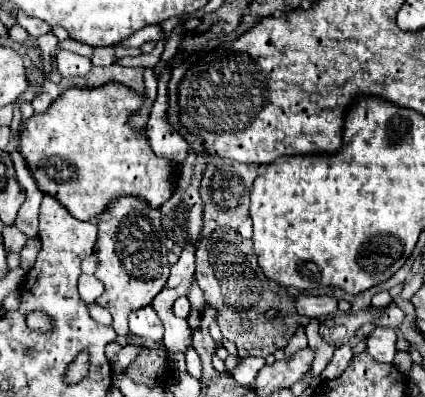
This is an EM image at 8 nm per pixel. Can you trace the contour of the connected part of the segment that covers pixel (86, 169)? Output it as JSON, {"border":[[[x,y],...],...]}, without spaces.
{"border":[[[109,82],[97,88],[69,88],[51,102],[47,112],[27,118],[17,138],[17,152],[25,158],[27,168],[35,178],[39,190],[67,206],[67,212],[77,220],[91,222],[115,196],[135,194],[145,198],[153,208],[159,208],[163,202],[167,202],[171,198],[171,162],[157,158],[147,142],[145,132],[135,132],[127,124],[127,116],[137,110],[141,102],[141,94],[131,92],[123,84]]]}

